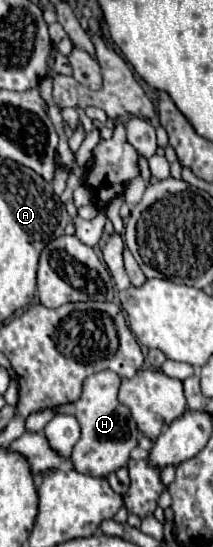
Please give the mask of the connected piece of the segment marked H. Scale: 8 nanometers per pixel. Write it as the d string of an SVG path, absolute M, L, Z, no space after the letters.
M96 372L84 380L82 396L78 401L54 408L56 414L74 416L82 428L82 436L70 456L74 468L82 474L106 478L110 472L126 466L130 460L130 452L138 446L138 426L130 416L130 408L126 408L118 400L120 384L122 378L114 372Z

